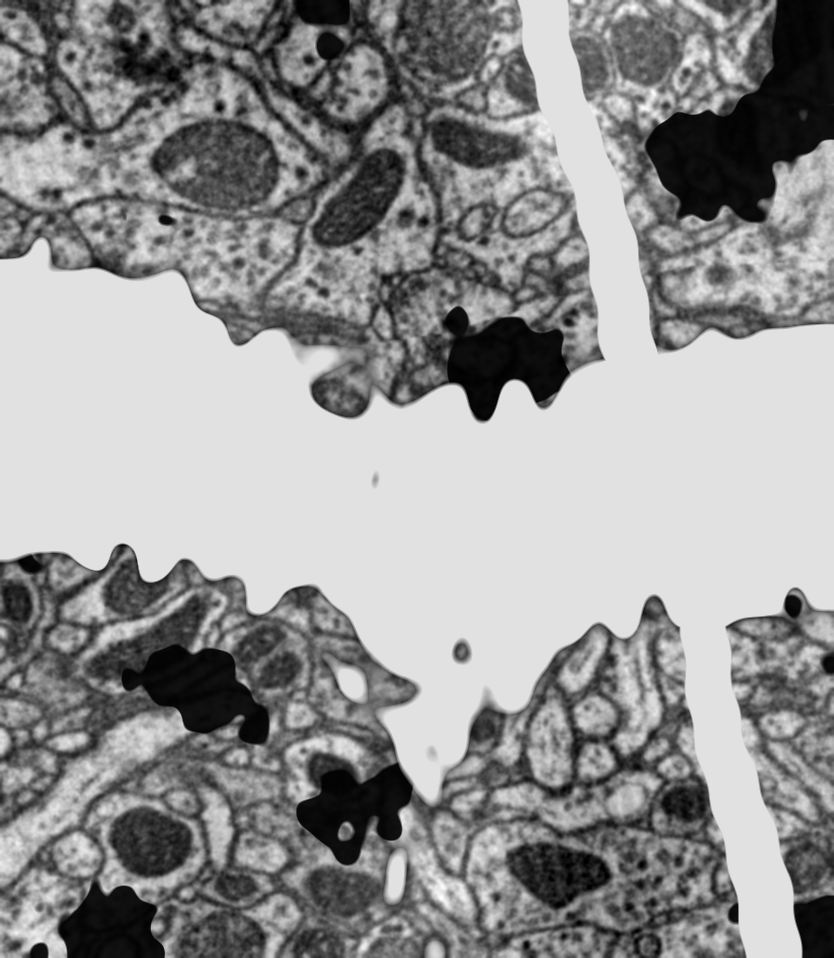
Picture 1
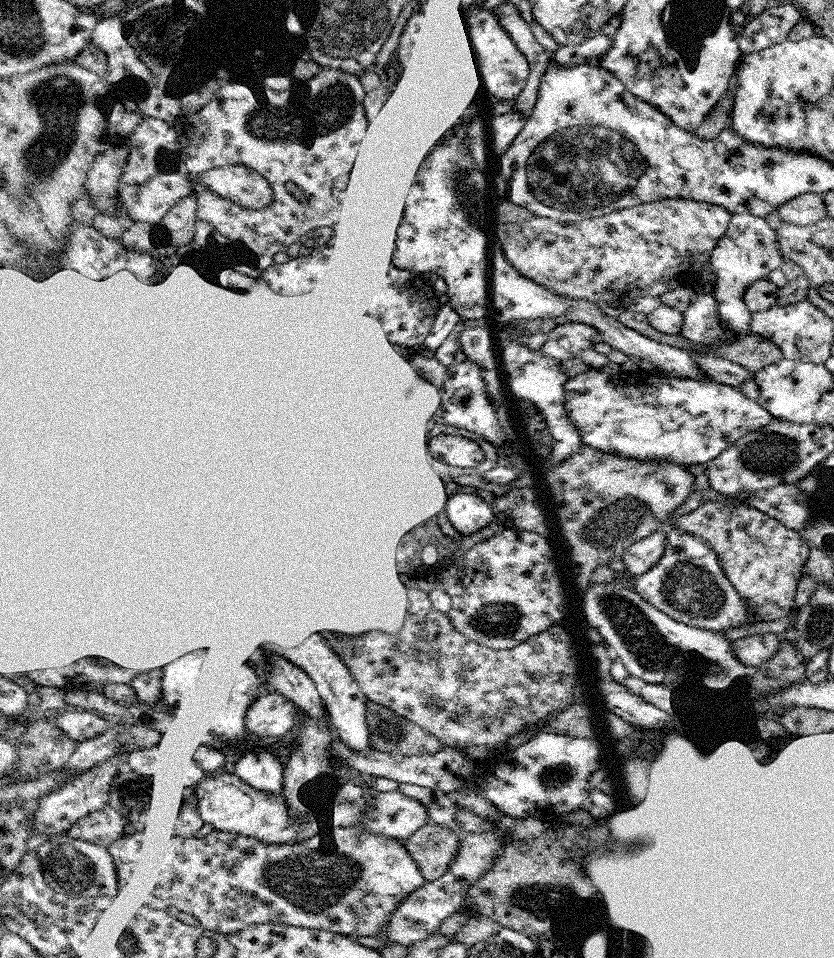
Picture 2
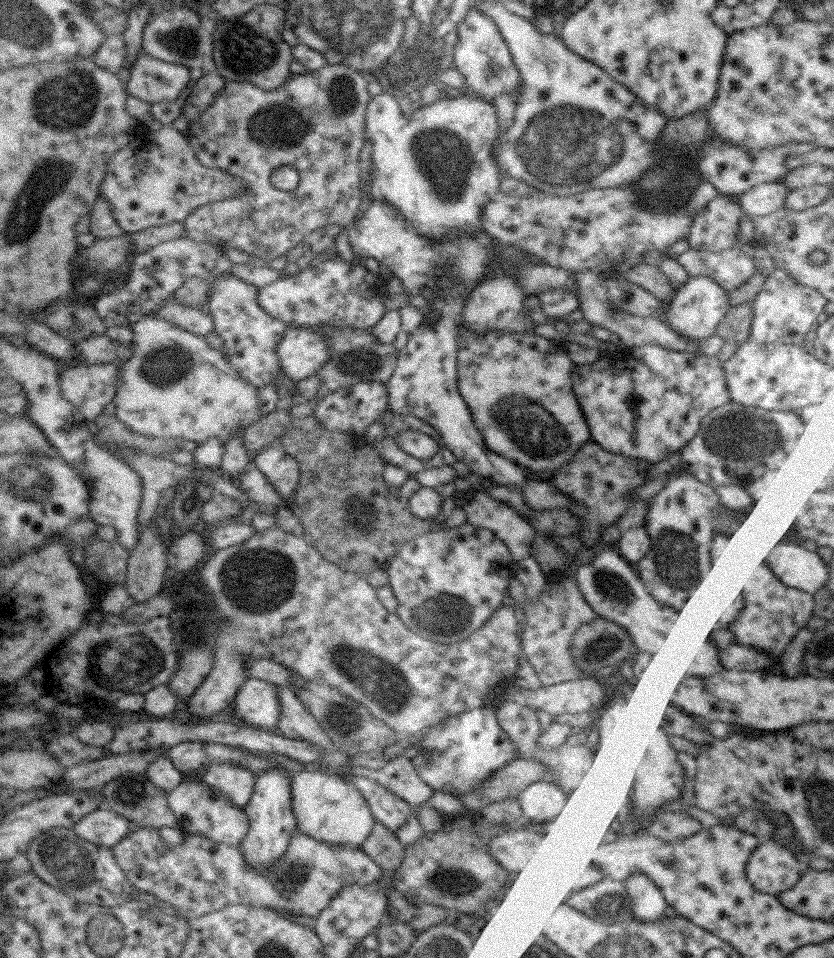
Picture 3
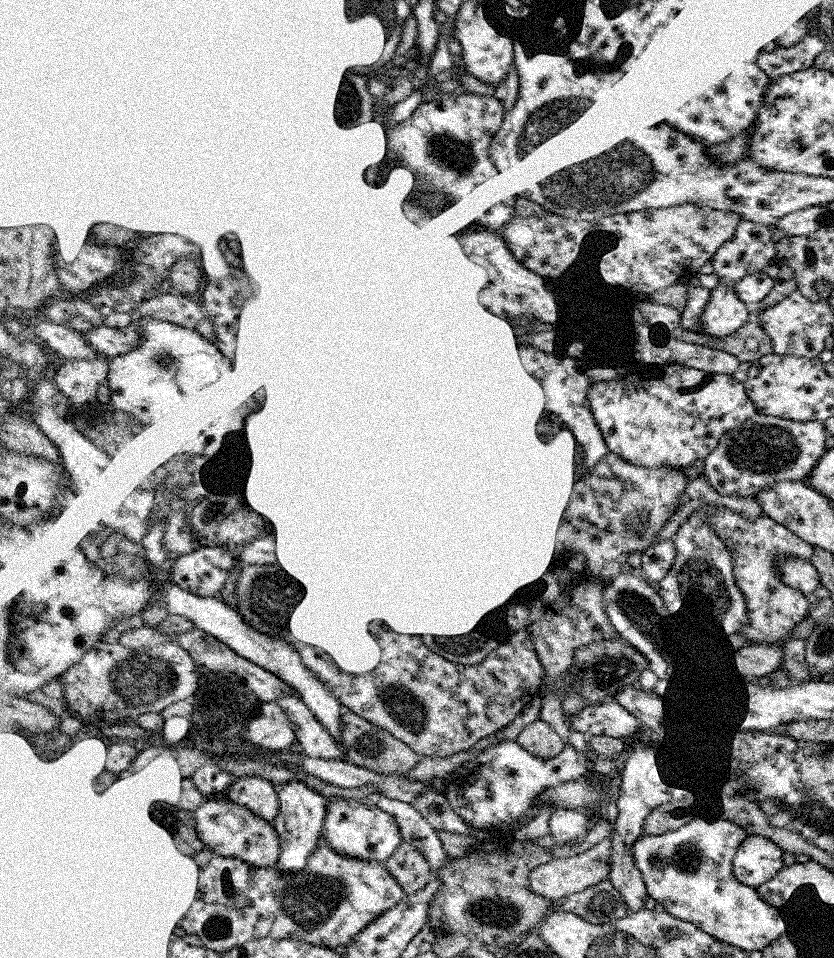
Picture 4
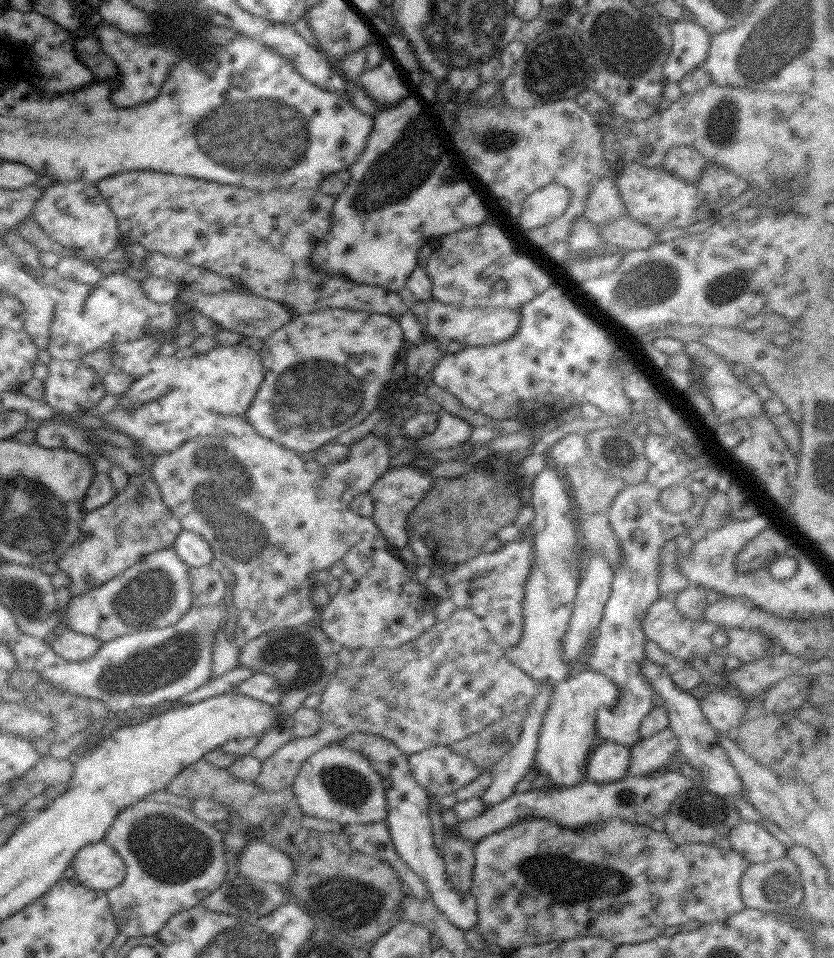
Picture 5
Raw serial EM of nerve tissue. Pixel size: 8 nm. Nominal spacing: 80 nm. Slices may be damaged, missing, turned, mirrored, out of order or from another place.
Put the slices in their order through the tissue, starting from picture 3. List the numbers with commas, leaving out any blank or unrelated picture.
3, 4, 2, 1, 5

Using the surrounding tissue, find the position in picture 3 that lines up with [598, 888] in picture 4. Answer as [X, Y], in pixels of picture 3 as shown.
[608, 887]

